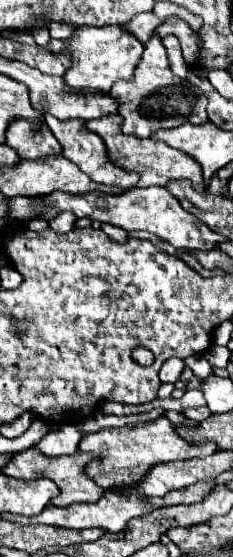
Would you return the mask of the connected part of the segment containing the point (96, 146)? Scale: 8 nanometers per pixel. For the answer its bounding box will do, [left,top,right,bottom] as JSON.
[44,115,138,189]

